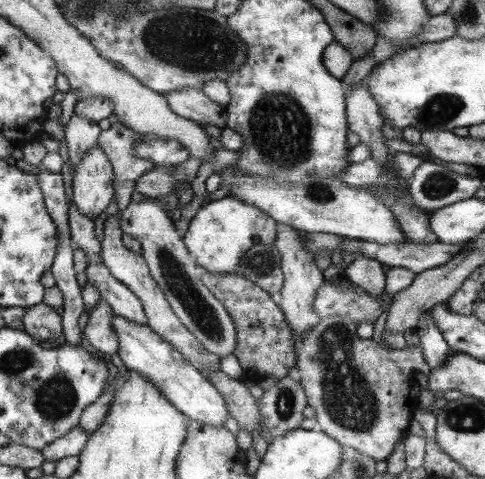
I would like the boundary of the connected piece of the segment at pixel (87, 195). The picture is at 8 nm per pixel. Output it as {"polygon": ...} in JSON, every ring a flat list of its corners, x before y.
{"polygon":[[100,145,94,146,73,174,73,203,84,217,95,220,110,205,115,195,114,178,108,154]]}

